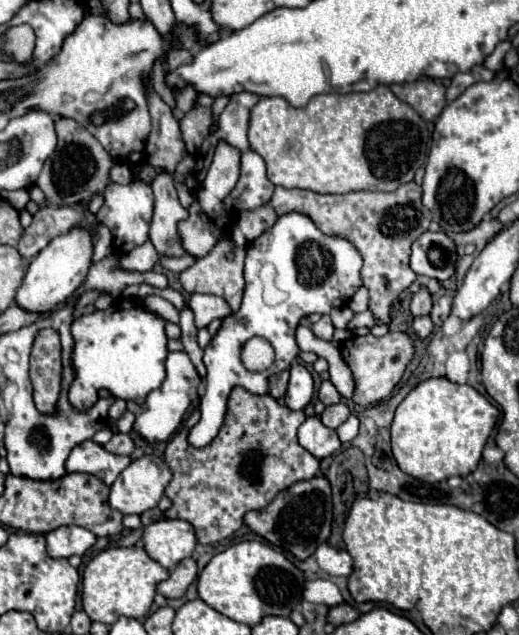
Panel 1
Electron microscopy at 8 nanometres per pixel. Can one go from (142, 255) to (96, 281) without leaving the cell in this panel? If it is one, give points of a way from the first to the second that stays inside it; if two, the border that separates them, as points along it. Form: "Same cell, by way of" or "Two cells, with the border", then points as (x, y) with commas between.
Two cells, with the border (120, 259), (120, 267), (122, 269), (125, 269), (126, 271), (144, 272), (153, 270)

